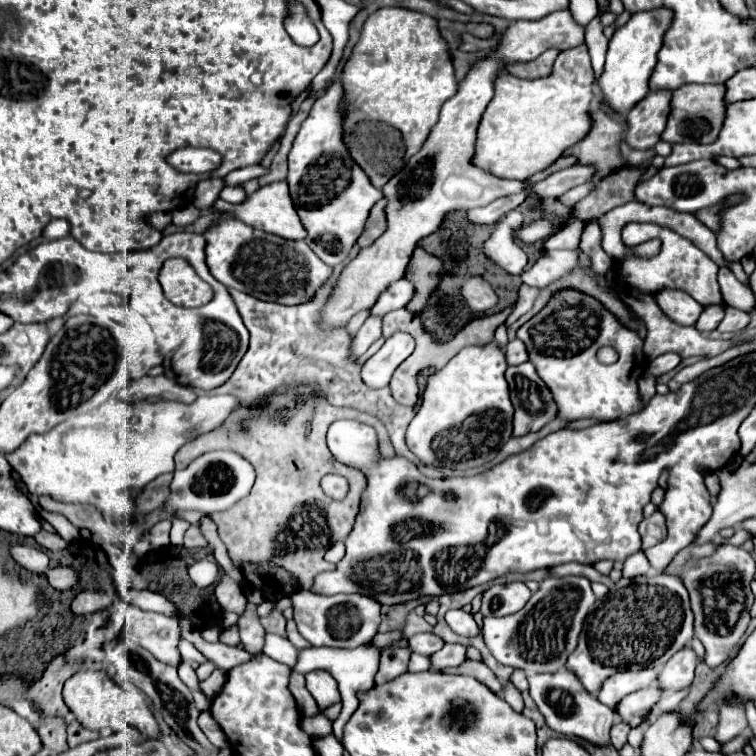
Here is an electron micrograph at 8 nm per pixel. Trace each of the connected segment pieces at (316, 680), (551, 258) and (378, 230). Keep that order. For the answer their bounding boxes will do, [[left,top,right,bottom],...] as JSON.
[[306,671,340,709],[522,251,578,287],[358,199,386,247]]

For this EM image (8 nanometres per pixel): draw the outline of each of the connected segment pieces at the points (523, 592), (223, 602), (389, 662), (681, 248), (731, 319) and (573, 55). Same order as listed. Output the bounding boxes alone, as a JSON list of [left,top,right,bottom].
[[480,581,532,617],[214,577,248,615],[376,647,412,685],[616,223,722,305],[717,307,750,333],[472,45,594,179]]

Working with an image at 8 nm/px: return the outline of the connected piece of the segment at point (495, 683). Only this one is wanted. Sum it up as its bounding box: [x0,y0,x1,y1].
[444,659,504,693]

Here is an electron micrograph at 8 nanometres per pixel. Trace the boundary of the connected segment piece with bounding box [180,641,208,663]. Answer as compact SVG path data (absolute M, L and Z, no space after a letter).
M182 641L182 645L180 645L180 651L182 651L182 657L184 657L184 661L208 663L208 659L206 659L206 657L202 657L202 653L198 653L198 651L194 649L194 645L190 645L188 641Z

